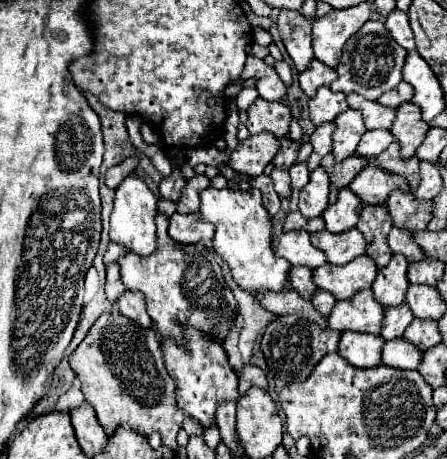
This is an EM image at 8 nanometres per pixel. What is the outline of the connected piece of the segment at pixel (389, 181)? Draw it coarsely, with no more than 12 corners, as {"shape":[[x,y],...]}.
{"shape":[[367,164],[351,182],[365,204],[383,204],[395,188],[407,190],[399,174]]}

